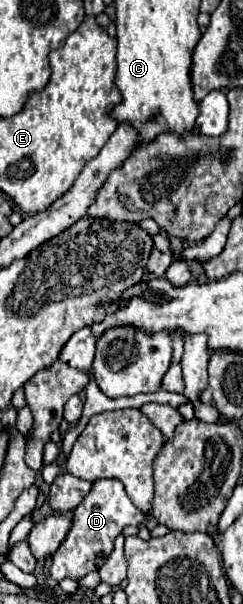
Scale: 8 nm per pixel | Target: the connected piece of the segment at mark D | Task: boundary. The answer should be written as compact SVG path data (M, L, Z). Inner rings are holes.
M98 479L92 483L92 493L72 511L72 527L62 545L52 555L50 579L60 583L62 579L80 579L98 569L96 559L100 555L110 557L114 551L114 539L128 525L142 525L146 515L128 499L124 485L118 479Z

